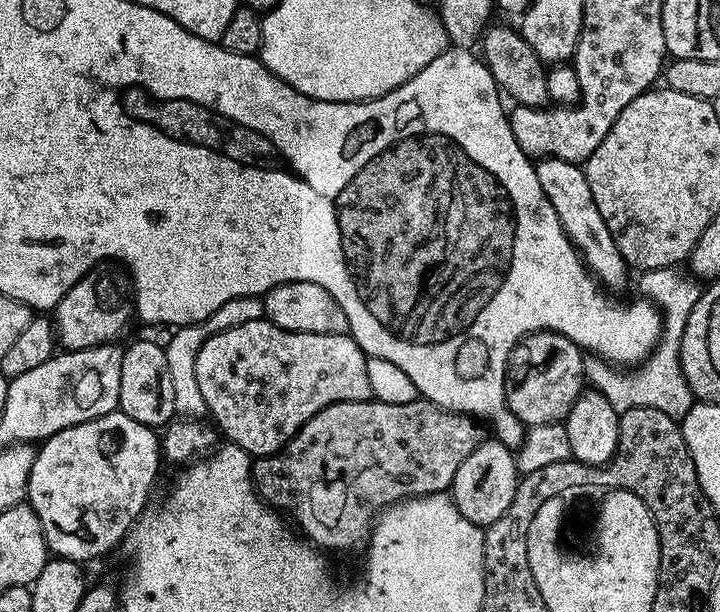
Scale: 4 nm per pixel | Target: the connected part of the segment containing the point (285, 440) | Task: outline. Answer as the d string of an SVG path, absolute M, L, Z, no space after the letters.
M263 318L244 322L237 328L224 329L212 337L206 338L205 344L197 352L197 361L194 362L194 374L198 378L198 390L202 390L202 397L205 398L205 404L208 407L207 415L210 420L212 418L211 423L218 429L219 435L227 443L237 444L239 448L246 450L249 456L255 458L258 456L272 456L280 451L285 444L288 444L294 438L294 434L298 434L302 430L302 426L306 426L306 422L310 422L310 418L314 418L314 414L326 410L326 406L338 402L358 402L359 400L373 399L370 390L370 377L366 374L367 361L368 357L364 355L363 350L358 346L358 342L353 340L351 335L310 334L309 332L282 330L277 324L273 324L271 320Z

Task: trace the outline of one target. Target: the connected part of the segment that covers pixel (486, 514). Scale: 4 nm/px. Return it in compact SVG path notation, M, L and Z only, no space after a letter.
M486 438L478 446L478 450L474 450L474 454L470 454L470 458L466 458L462 466L458 466L458 474L454 474L450 495L458 506L462 518L487 526L498 522L498 518L506 514L510 501L514 499L517 479L513 449L507 448L501 440Z

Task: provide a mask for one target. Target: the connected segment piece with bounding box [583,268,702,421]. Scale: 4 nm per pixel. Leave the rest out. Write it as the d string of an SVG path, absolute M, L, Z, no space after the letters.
M676 268L645 269L639 276L637 292L643 299L655 304L661 314L660 340L653 348L651 355L643 363L629 370L615 368L598 356L585 355L583 374L587 385L600 392L616 412L630 409L659 410L667 417L681 421L696 403L695 396L682 374L680 354L682 334L690 312L698 302L702 288L699 281L689 273L682 273Z

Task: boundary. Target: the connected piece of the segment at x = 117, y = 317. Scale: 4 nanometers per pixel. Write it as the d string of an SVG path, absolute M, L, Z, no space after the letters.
M115 267L93 268L57 302L54 309L54 327L61 349L84 352L87 348L108 344L111 340L118 339L127 330L128 323L134 320L134 296L130 291L129 277L123 271L115 272L112 268Z

